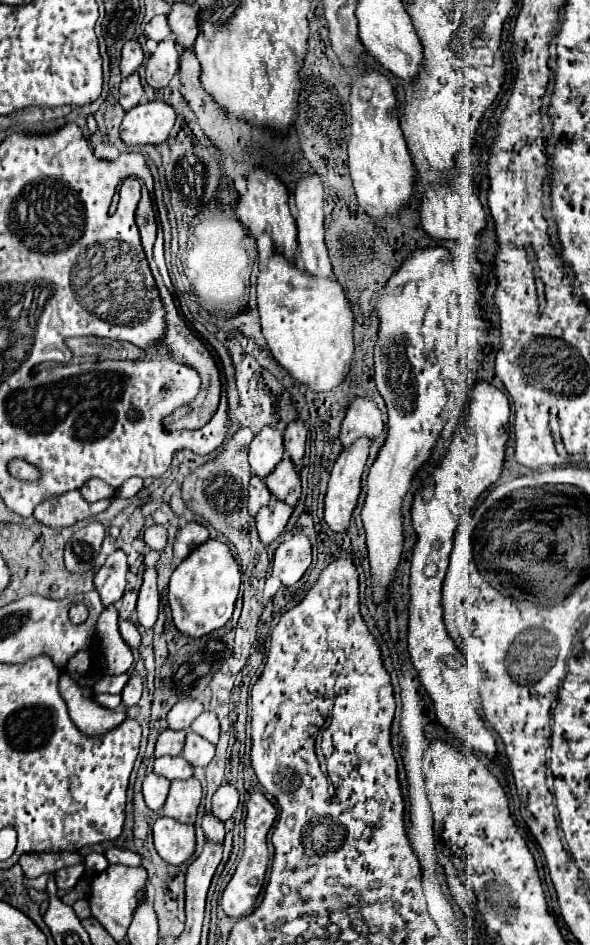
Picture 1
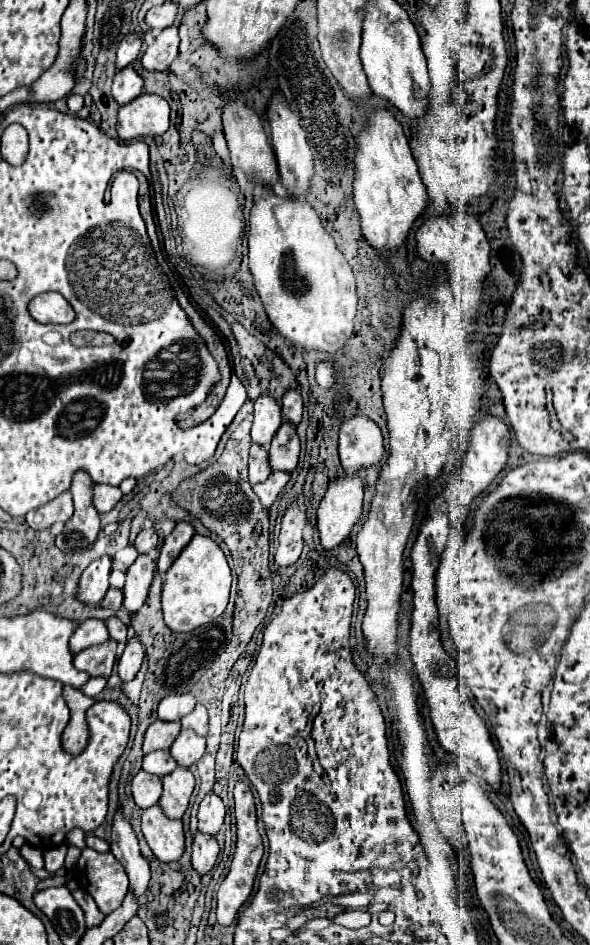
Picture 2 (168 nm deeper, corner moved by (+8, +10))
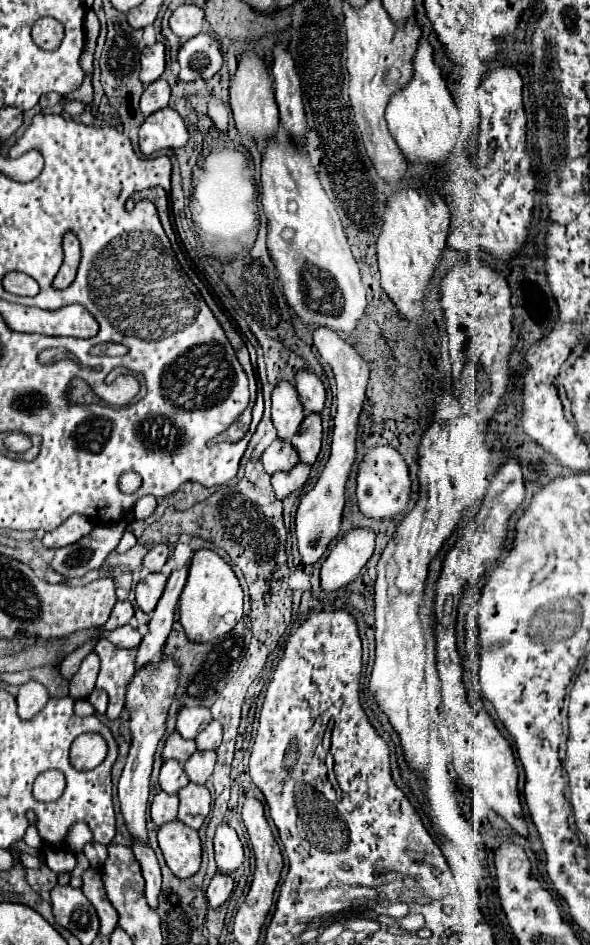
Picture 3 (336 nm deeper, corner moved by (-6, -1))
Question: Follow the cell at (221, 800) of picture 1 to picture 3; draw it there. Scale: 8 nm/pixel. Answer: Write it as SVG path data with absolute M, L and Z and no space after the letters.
M220 824L216 828L214 852L216 852L216 864L218 864L220 872L234 874L234 870L242 866L244 850L242 850L242 842L232 826Z

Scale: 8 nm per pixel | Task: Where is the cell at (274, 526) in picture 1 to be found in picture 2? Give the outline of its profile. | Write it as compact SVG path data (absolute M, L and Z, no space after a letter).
M272 471L270 479L254 485L254 491L258 493L264 509L270 509L270 505L274 503L274 499L278 497L278 493L284 489L284 485L288 483L290 473L288 471Z

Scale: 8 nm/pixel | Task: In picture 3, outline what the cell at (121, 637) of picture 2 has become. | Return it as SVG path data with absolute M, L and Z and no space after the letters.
M130 624L120 626L120 628L116 628L116 630L110 630L110 632L106 632L104 636L106 636L114 646L118 646L118 648L138 648L138 644L140 644L140 640L142 640L142 636L138 634L138 630L132 628Z

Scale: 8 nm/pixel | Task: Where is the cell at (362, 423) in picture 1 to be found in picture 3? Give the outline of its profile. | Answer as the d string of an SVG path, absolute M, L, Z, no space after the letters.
M378 444L378 446L370 448L366 452L366 456L362 458L362 462L358 464L356 496L358 496L360 510L372 520L392 518L406 510L408 494L410 494L410 478L408 478L408 466L406 466L402 454L388 444L384 444L384 446Z

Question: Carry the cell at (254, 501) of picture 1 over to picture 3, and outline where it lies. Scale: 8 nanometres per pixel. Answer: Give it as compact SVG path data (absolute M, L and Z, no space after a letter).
M274 440L262 454L262 464L264 464L264 470L268 474L274 474L274 472L288 472L292 470L292 466L298 464L298 458L296 458L296 450L292 450L292 444L290 442L280 442L280 440Z

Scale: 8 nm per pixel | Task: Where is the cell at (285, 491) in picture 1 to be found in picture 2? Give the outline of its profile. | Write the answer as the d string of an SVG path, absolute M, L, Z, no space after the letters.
M284 421L276 431L268 447L268 453L270 453L270 465L274 471L294 471L300 455L300 439L298 439L296 427Z

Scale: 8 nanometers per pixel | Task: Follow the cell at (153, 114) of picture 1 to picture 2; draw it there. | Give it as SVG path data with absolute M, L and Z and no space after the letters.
M144 93L118 111L118 135L120 139L136 139L146 135L164 135L168 131L170 107L166 99Z

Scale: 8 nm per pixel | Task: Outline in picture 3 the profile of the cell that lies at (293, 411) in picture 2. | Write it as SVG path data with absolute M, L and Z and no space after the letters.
M300 370L296 374L296 390L300 394L300 402L306 414L320 414L326 400L326 390L316 374L310 370Z

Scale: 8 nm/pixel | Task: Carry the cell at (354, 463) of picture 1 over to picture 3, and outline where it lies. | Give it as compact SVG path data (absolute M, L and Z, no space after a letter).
M370 528L348 530L342 538L338 538L338 542L330 548L326 560L322 562L322 590L334 592L342 586L348 586L372 556L374 540L376 534Z

